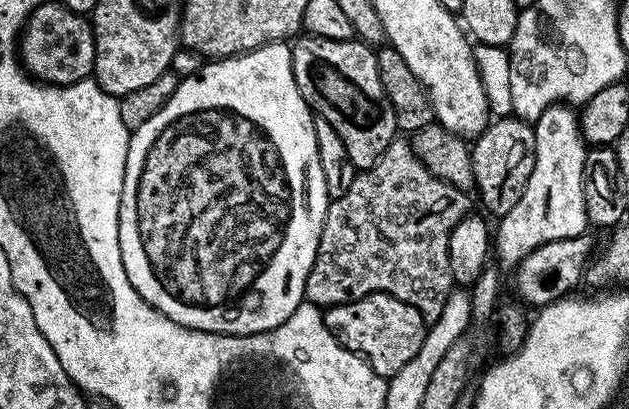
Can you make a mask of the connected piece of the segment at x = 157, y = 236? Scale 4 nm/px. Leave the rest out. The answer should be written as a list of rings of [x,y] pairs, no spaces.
[[[284,42],[264,44],[261,48],[256,48],[252,52],[205,63],[200,71],[181,79],[172,97],[165,102],[162,108],[129,135],[126,170],[122,182],[120,209],[118,210],[118,246],[122,250],[122,266],[126,270],[126,278],[130,278],[130,286],[134,286],[134,290],[138,290],[138,294],[147,304],[154,306],[162,314],[166,314],[166,318],[178,322],[182,328],[197,328],[199,332],[221,332],[227,336],[253,336],[259,332],[269,332],[278,326],[282,326],[282,322],[286,322],[286,318],[290,318],[290,314],[294,314],[294,310],[298,310],[298,306],[305,303],[304,287],[306,286],[306,278],[314,266],[314,258],[318,250],[318,242],[322,234],[324,219],[328,213],[329,203],[326,178],[322,178],[322,166],[318,162],[318,154],[316,153],[316,120],[312,109],[308,107],[308,103],[302,98],[302,94],[294,82],[291,47]]]

